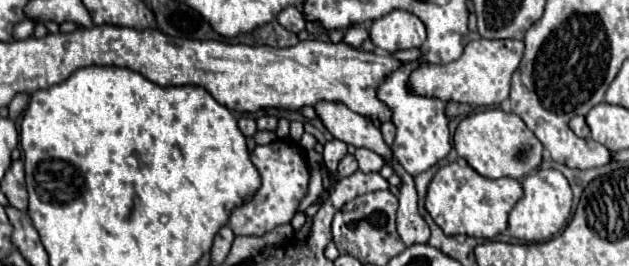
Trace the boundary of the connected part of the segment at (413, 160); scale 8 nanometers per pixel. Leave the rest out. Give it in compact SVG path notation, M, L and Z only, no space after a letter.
M409 62L403 68L399 68L397 72L393 72L381 86L379 86L379 98L391 108L393 112L393 122L397 126L397 136L393 142L393 154L399 160L399 164L411 174L417 176L425 170L429 170L431 166L435 166L439 160L443 160L449 150L449 118L445 116L445 102L437 100L437 98L423 98L423 96L413 96L409 94L407 88L407 78L411 74L411 70L417 66L419 62Z

